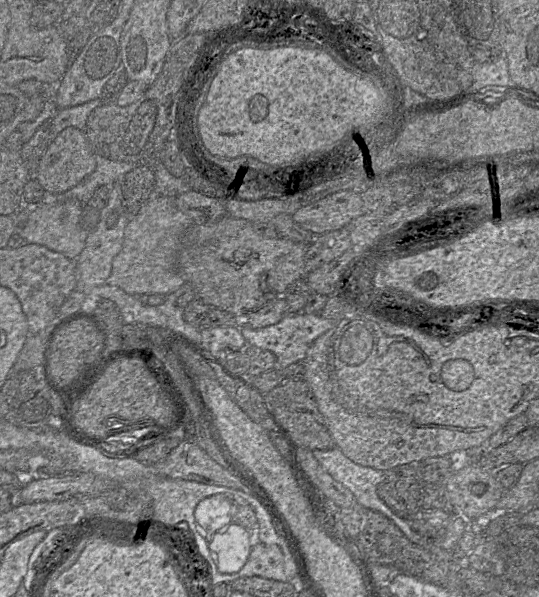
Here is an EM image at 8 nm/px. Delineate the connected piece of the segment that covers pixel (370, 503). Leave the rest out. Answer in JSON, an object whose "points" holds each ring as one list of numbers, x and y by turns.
{"points":[[334,447,329,450,313,450,313,456,322,466,322,468,329,474,333,479,348,488,354,495,357,503,368,509,380,512,385,515,401,530,401,532,414,544,420,545,427,548,432,554,443,559,454,559,452,557,452,550,444,550,440,545,428,545,425,537,418,536,413,532,406,519,402,519,397,516,377,495,377,486,384,479,384,471,377,470,370,467,361,466,356,464,338,448]]}

